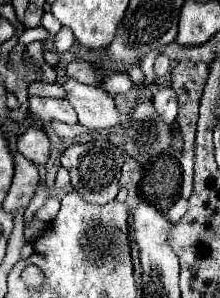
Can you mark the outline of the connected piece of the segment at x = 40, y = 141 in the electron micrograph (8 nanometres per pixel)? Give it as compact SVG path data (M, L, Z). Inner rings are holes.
M31 126L23 136L19 136L17 150L33 164L45 164L49 160L49 136L41 128Z

